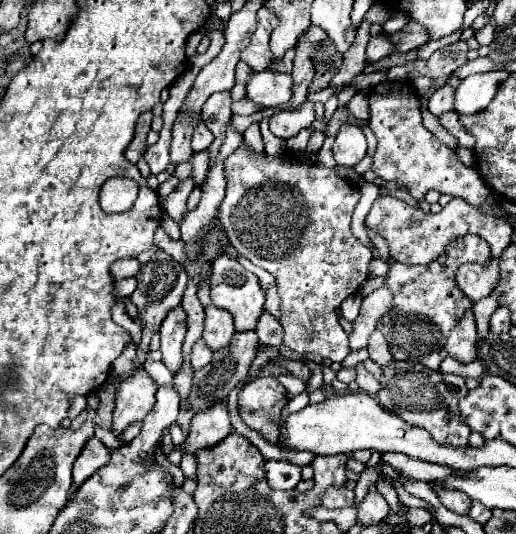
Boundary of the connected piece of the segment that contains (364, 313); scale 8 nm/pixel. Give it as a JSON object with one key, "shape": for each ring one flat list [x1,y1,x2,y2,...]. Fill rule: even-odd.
{"shape":[[384,285,370,295,364,297,360,315,354,321,354,331,350,335,350,349,358,351,368,347,368,337,370,333,378,327,380,317,392,311,392,291]]}

